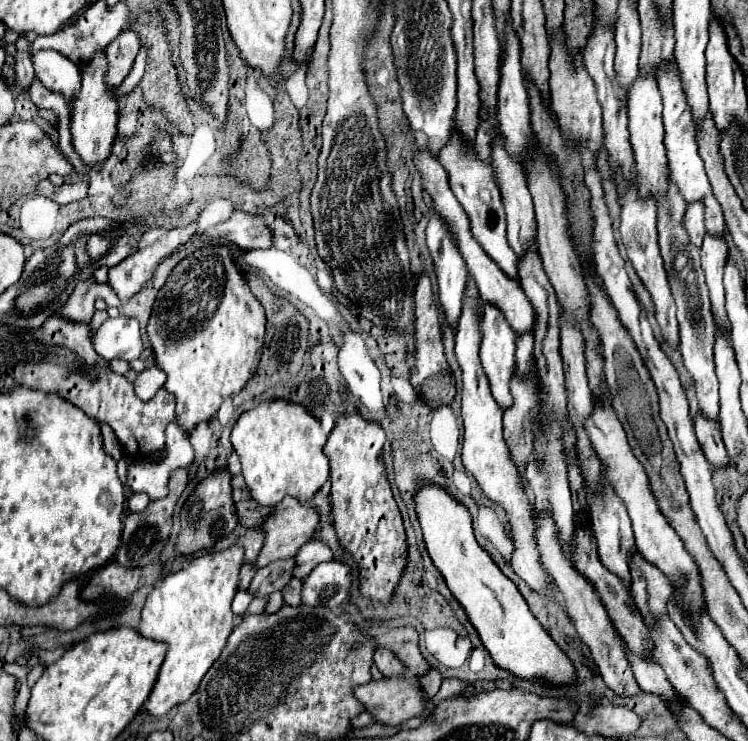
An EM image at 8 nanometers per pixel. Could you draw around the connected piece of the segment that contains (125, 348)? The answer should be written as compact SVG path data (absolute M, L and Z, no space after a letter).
M116 316L108 318L94 334L94 350L104 360L136 360L142 354L142 340L138 332L138 320Z

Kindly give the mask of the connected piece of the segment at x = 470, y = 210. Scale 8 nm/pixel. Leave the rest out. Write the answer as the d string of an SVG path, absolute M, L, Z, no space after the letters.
M452 132L452 136L450 136L446 148L442 148L438 160L450 176L450 188L452 188L454 196L458 198L458 202L462 204L462 208L468 214L470 230L472 230L474 238L480 242L484 252L502 268L502 272L506 272L512 280L518 282L520 280L520 274L518 274L520 258L514 254L514 250L508 246L508 240L506 240L506 214L502 212L502 198L494 184L492 170L476 156L476 152L472 148L466 148L462 144L458 132Z

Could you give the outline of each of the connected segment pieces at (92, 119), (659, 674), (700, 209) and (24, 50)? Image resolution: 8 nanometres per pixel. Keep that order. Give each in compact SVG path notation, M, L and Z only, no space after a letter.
M104 50L96 52L96 56L84 66L82 72L82 90L74 96L72 102L72 116L70 116L70 130L72 130L72 144L82 158L82 162L94 166L104 162L112 154L112 144L116 138L116 122L118 122L118 106L116 98L110 92L110 88L104 84L106 74L106 54Z
M628 652L628 660L630 660L630 666L634 670L636 682L640 684L640 688L644 692L650 692L650 694L660 696L660 698L666 696L666 700L674 700L674 696L678 696L674 686L668 680L668 676L662 672L662 668L658 668L658 664L646 662L632 652Z
M692 202L686 206L686 212L684 212L684 228L688 232L688 238L690 242L700 248L702 246L702 240L704 240L704 206L700 202Z
M20 36L18 42L16 42L16 74L18 74L18 82L22 88L26 88L26 84L32 82L34 78L34 68L32 68L32 56L30 56L30 42Z

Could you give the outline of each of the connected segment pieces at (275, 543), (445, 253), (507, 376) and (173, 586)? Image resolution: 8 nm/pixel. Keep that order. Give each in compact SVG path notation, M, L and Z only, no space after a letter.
M286 496L286 500L282 500L272 510L272 514L264 520L264 524L260 526L264 530L266 540L262 544L262 552L258 554L254 566L262 568L262 566L268 566L274 560L292 558L308 540L312 540L312 536L314 536L314 532L318 528L318 522L320 522L320 516L318 516L318 512L312 506L304 506L298 500L294 500L292 496Z
M432 212L432 218L430 218L430 224L428 224L426 236L428 236L426 242L428 242L430 256L434 258L436 278L438 278L438 298L440 298L442 310L446 314L446 322L454 330L458 326L458 318L462 314L462 298L464 298L464 288L466 288L466 280L468 280L468 272L466 272L466 266L464 266L464 258L462 258L460 250L456 248L454 236L448 232L446 224L440 220L440 216L436 212Z
M484 304L484 320L482 320L482 346L480 346L480 360L484 366L484 372L490 380L490 388L492 388L492 396L498 402L500 408L510 408L512 404L512 396L510 396L510 380L516 368L516 360L514 360L514 350L516 350L516 334L510 328L510 324L506 322L504 314L492 306L492 304Z
M238 546L208 552L200 558L194 558L182 570L168 574L160 584L154 586L142 608L138 632L144 638L164 642L168 648L158 680L144 704L148 714L164 716L176 704L186 702L196 692L202 676L218 660L234 628L234 614L230 604L236 594L242 558L244 552Z

